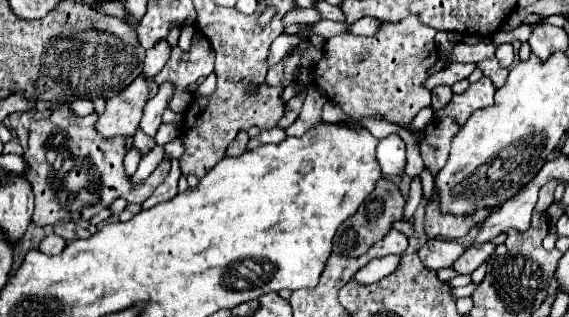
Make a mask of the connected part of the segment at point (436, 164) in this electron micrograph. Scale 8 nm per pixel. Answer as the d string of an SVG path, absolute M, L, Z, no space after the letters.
M481 77L477 83L471 83L469 89L461 95L453 95L453 99L439 111L435 111L433 119L429 121L427 129L425 129L425 137L419 145L421 149L421 157L425 161L425 167L431 171L431 175L435 177L443 165L447 163L447 157L449 157L449 147L451 147L451 139L453 135L457 135L461 131L461 127L467 123L467 117L477 111L477 109L485 109L485 107L491 107L493 105L493 95L495 95L495 85L491 83L489 77Z

